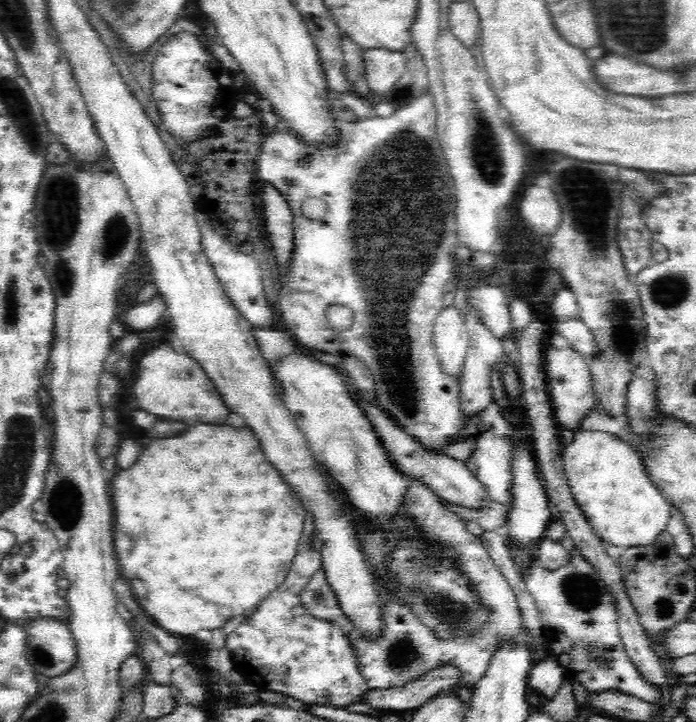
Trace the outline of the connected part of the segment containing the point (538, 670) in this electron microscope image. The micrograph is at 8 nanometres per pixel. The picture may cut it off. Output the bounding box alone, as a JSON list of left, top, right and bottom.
[528,656,566,700]

